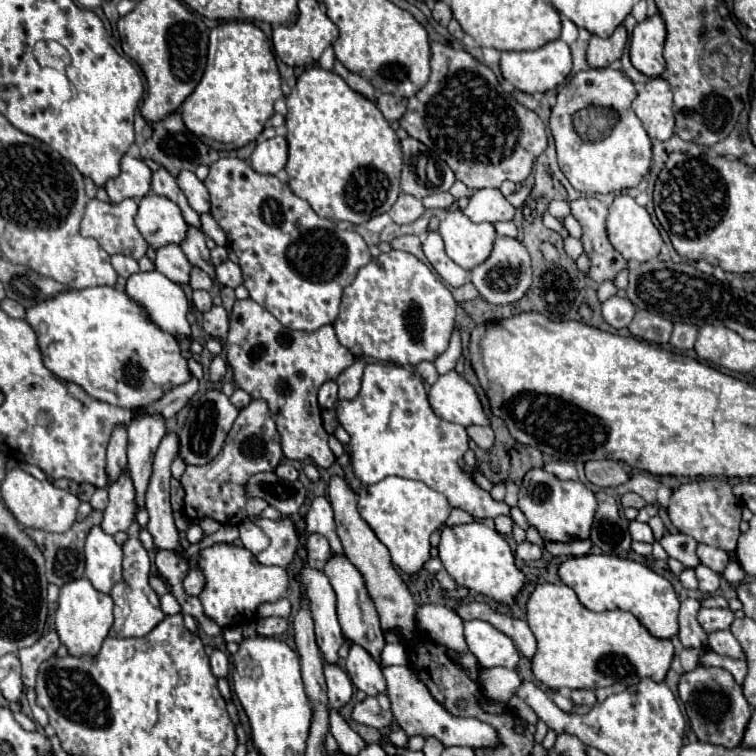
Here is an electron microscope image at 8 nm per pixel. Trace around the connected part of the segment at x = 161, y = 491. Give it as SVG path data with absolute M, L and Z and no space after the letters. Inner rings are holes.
M167 433L153 459L153 473L145 493L145 507L149 511L147 531L153 535L159 549L181 551L179 531L173 523L173 513L169 505L169 481L171 481L171 463L177 457L179 439L175 433Z

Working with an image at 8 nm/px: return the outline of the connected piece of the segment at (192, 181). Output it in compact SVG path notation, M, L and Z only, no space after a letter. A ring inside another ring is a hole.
M179 171L177 185L181 187L181 191L185 193L189 205L197 213L209 213L209 193L207 193L207 187L203 185L203 181L199 181L195 177L193 171Z

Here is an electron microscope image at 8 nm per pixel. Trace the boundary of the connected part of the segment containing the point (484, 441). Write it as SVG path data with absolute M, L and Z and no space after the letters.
M471 425L471 427L467 427L467 435L469 435L469 439L473 439L481 449L489 449L489 447L493 445L493 441L495 441L491 427Z

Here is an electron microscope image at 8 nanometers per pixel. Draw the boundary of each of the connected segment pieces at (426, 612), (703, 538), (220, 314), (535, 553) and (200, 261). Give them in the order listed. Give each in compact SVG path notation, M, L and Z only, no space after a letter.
M421 605L417 609L417 627L435 643L443 643L447 651L467 651L463 637L463 621L445 605Z
M715 477L701 479L701 481L691 481L673 489L667 515L681 533L693 537L697 543L713 545L723 551L735 551L737 547L741 505L739 505L739 499L733 495L731 485L723 479L715 479Z
M213 307L207 313L203 313L203 329L215 339L225 339L229 329L229 317L225 307Z
M525 541L525 543L521 543L517 547L517 553L515 555L521 557L523 561L535 561L535 559L541 559L543 557L543 549L539 545L533 545L533 543Z
M189 225L187 235L185 235L185 239L181 241L179 247L183 249L183 253L185 253L185 257L189 259L191 265L207 271L215 279L215 267L213 267L213 263L209 259L209 249L205 245L205 239L207 237L205 237L205 233L201 229Z

